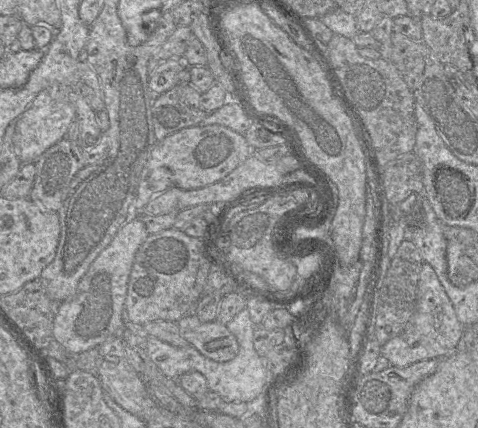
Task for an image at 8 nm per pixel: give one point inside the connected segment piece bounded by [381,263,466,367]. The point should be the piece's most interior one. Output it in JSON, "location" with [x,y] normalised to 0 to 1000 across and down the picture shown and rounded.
{"location":[906,773]}

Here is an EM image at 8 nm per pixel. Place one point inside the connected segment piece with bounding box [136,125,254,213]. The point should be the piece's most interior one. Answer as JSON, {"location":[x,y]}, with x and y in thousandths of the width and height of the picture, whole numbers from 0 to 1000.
{"location":[408,367]}

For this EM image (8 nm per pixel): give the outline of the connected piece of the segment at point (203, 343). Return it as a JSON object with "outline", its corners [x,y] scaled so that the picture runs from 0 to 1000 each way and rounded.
{"outline":[[[408,736],[370,750],[381,787],[423,829],[448,843],[479,843],[500,820],[496,790],[467,755],[421,752]]]}

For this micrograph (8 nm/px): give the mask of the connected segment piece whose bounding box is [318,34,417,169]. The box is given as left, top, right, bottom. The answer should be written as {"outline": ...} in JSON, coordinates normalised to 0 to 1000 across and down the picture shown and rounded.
{"outline":[[[699,79],[684,105],[665,107],[688,136],[728,236],[770,311],[793,388],[803,395],[837,362],[862,355],[872,308],[868,234],[828,157],[801,136],[757,133],[738,93],[718,82]]]}

